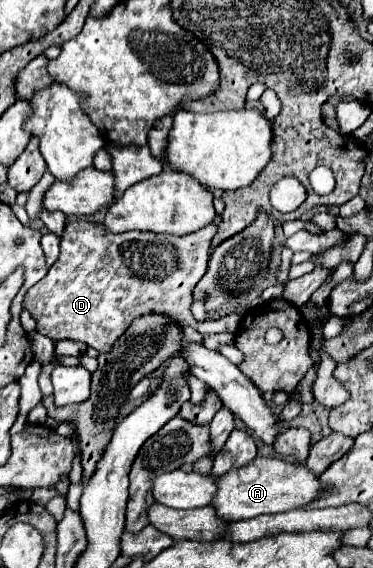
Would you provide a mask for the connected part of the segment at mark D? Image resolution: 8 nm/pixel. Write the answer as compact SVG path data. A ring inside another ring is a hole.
M70 220L64 234L62 234L62 242L60 242L60 258L54 262L54 266L48 270L48 274L36 282L24 296L24 310L28 310L32 314L32 318L36 320L36 330L44 336L48 336L50 340L58 342L58 340L76 340L76 342L82 342L98 352L110 352L110 348L116 344L116 340L128 330L128 326L132 324L134 318L146 314L146 312L160 312L160 314L166 314L174 320L178 320L182 326L192 326L196 328L200 334L218 334L218 332L236 332L240 328L240 320L242 316L238 314L230 314L230 316L224 316L224 318L218 318L218 320L212 320L212 322L198 322L192 314L190 314L190 306L194 302L192 297L192 291L194 284L198 284L198 280L204 276L206 272L206 260L210 258L210 242L216 234L216 226L214 224L208 224L204 228L200 228L198 232L190 232L186 236L172 236L172 234L152 234L152 232L122 232L122 234L112 234L112 232L106 232L102 228L102 224L94 224L90 220Z

